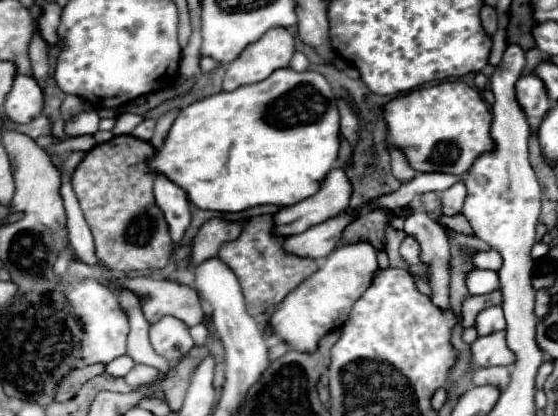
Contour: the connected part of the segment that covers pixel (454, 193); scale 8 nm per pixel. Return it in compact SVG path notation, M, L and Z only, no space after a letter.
M461 181L451 185L449 189L441 191L439 193L439 203L443 207L443 215L457 215L457 213L461 213L465 197L467 197L467 191L465 191L465 185Z

